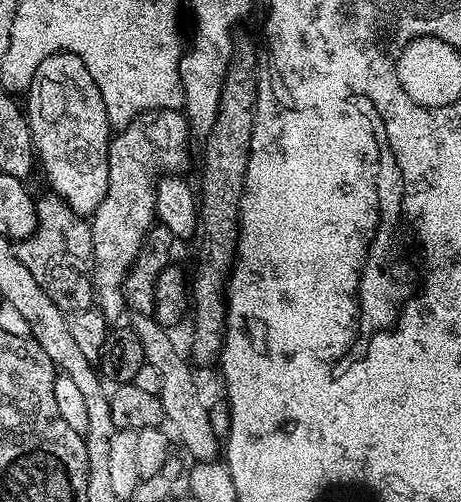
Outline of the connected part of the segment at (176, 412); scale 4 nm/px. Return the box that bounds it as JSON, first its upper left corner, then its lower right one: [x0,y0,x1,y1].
[128,313,222,461]

